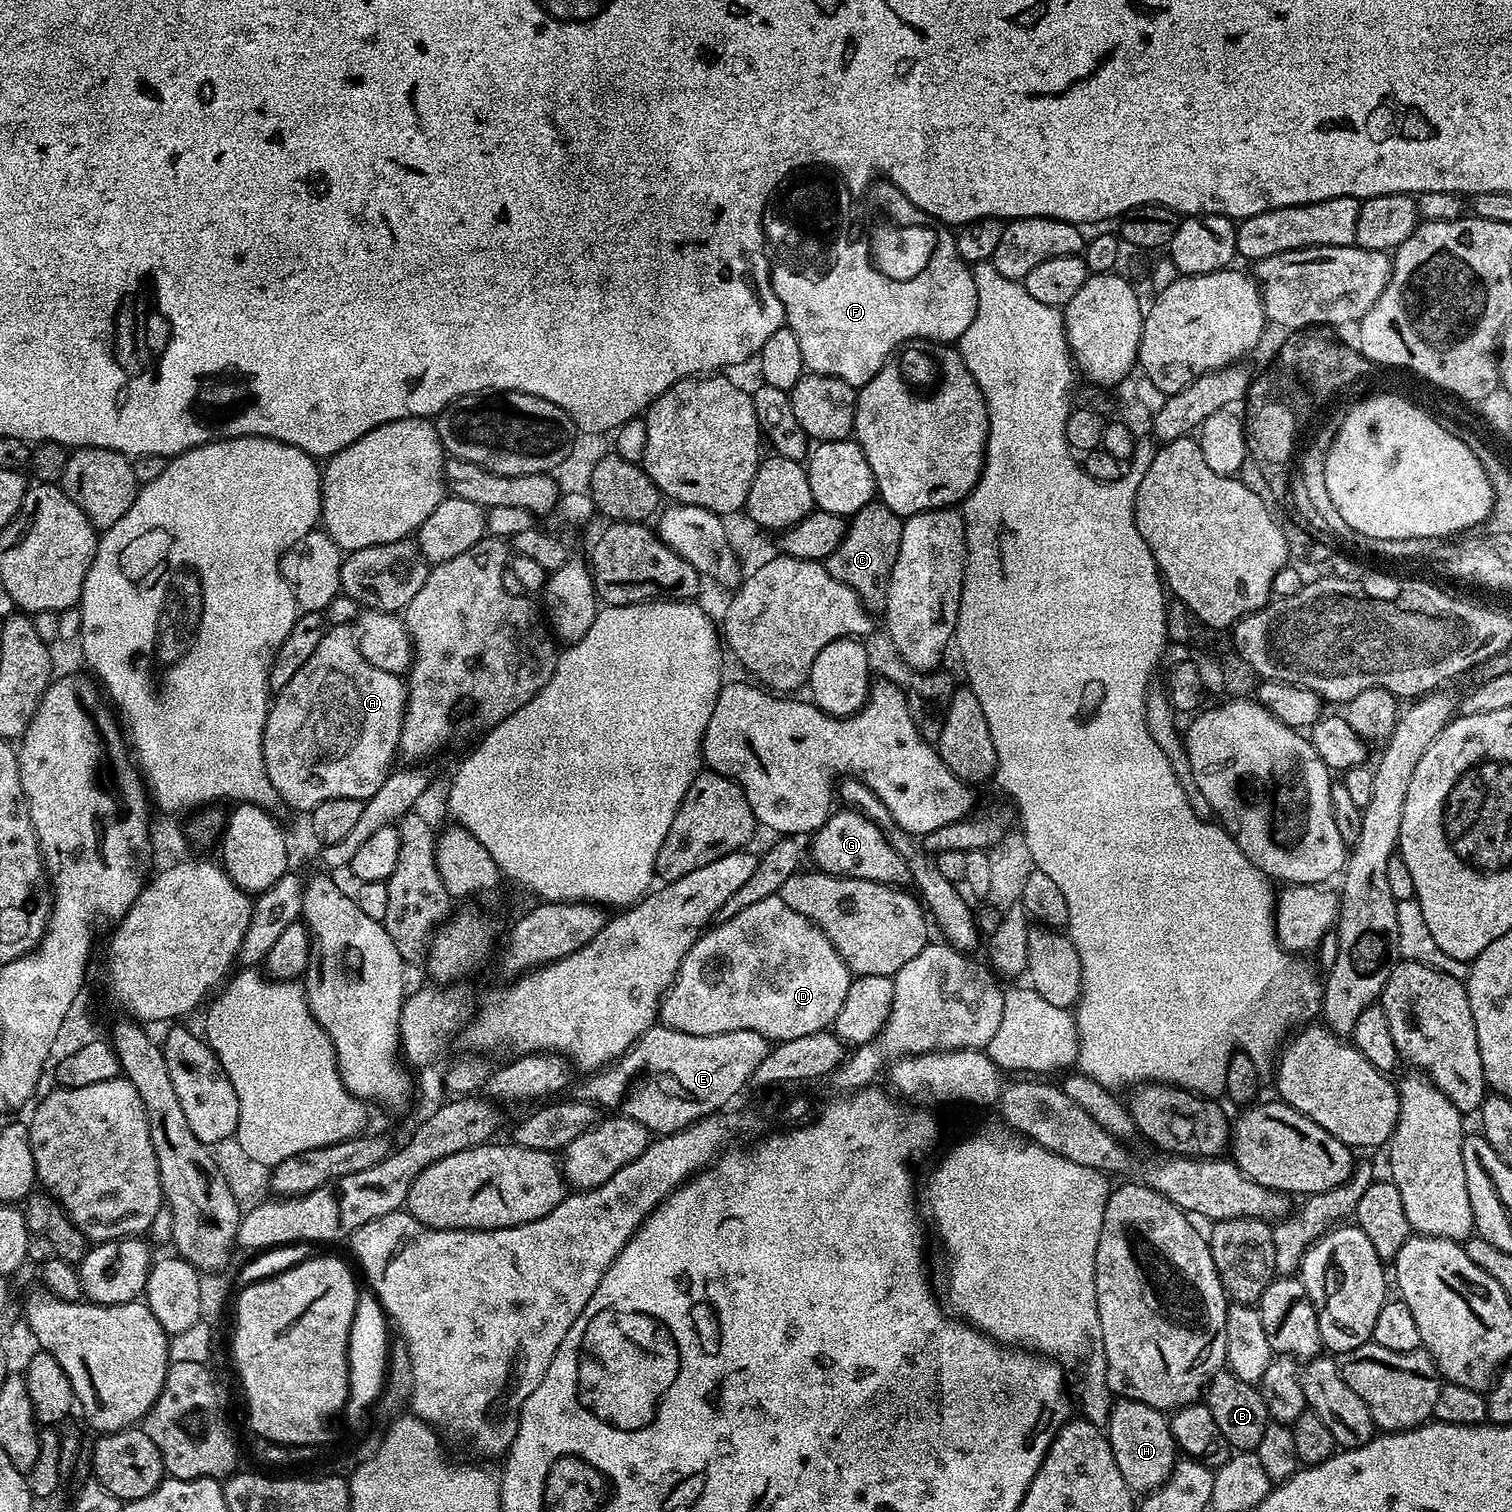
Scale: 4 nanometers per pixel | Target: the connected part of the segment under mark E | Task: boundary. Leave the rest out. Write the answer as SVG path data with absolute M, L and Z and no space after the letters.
M659 1022L652 1025L652 1027L646 1029L642 1035L632 1044L624 1055L613 1060L611 1064L606 1068L600 1069L599 1072L594 1072L583 1077L584 1081L577 1086L576 1092L574 1092L575 1099L584 1100L587 1104L595 1104L597 1109L604 1110L609 1108L609 1113L615 1114L617 1117L625 1120L633 1120L638 1122L644 1128L647 1128L649 1133L655 1134L657 1137L669 1136L675 1132L680 1132L683 1128L688 1128L696 1121L701 1120L703 1116L711 1116L719 1113L740 1091L745 1087L749 1087L754 1070L758 1070L758 1066L762 1062L762 1058L766 1058L770 1047L770 1041L766 1037L760 1034L754 1034L752 1030L730 1030L729 1032L723 1032L722 1034L706 1034L705 1036L699 1036L698 1034L686 1034L682 1030L674 1030L673 1028L667 1028L664 1024Z

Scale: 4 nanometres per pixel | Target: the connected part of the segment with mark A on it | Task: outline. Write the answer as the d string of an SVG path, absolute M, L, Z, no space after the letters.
M333 624L329 627L328 633L318 642L314 654L302 662L302 670L286 682L275 693L271 701L266 726L264 727L264 761L266 762L266 774L270 774L270 782L274 782L274 790L278 793L281 801L304 814L311 813L313 808L318 807L322 802L330 802L330 798L354 798L358 801L366 801L381 789L386 782L389 772L393 771L392 759L397 759L400 746L400 735L402 734L402 722L404 721L404 708L408 704L408 690L405 681L395 672L378 670L378 666L370 666L366 658L362 658L360 648L356 645L356 633L349 625Z

